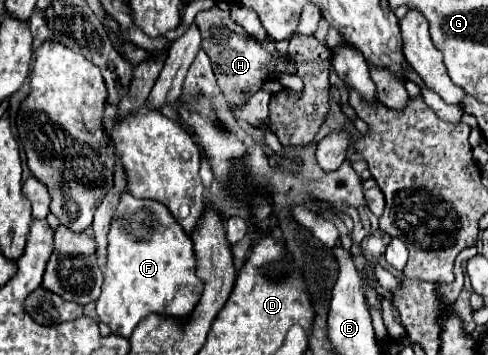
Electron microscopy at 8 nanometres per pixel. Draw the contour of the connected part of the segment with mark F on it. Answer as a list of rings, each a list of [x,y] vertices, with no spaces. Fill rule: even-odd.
[[[123,192],[107,240],[105,280],[97,300],[97,314],[113,334],[129,338],[135,326],[149,314],[189,320],[203,292],[203,282],[195,274],[197,260],[191,238],[179,228],[167,206],[155,200],[137,200]]]

